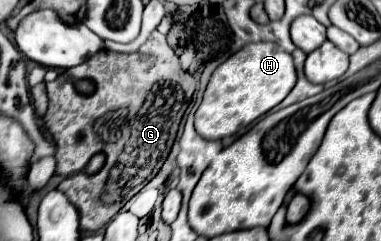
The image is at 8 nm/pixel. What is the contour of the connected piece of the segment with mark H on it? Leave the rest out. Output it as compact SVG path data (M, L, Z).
M254 41L228 57L212 73L196 111L194 127L204 139L222 139L234 135L240 127L250 125L272 107L276 107L294 87L296 69L292 53L274 41Z

